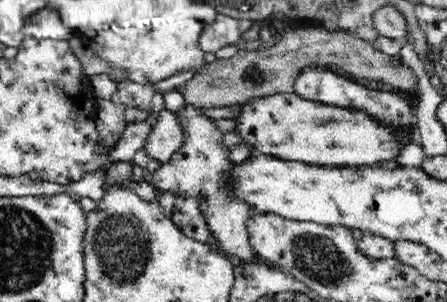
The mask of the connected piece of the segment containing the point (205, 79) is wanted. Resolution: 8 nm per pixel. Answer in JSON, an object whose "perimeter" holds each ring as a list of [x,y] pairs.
{"perimeter":[[[318,26],[296,27],[285,30],[281,40],[277,44],[262,46],[254,51],[238,50],[237,53],[226,59],[215,59],[210,65],[205,65],[201,70],[195,72],[191,78],[177,86],[177,93],[181,93],[182,104],[186,108],[206,109],[206,108],[229,108],[235,103],[245,102],[249,98],[257,98],[258,95],[279,94],[283,92],[293,92],[294,82],[297,80],[299,73],[305,67],[320,67],[337,70],[339,73],[350,73],[355,77],[368,78],[391,84],[396,90],[402,92],[412,92],[415,89],[415,77],[407,65],[395,67],[389,63],[388,54],[375,50],[375,47],[360,39],[353,33],[344,31],[326,31]]]}

